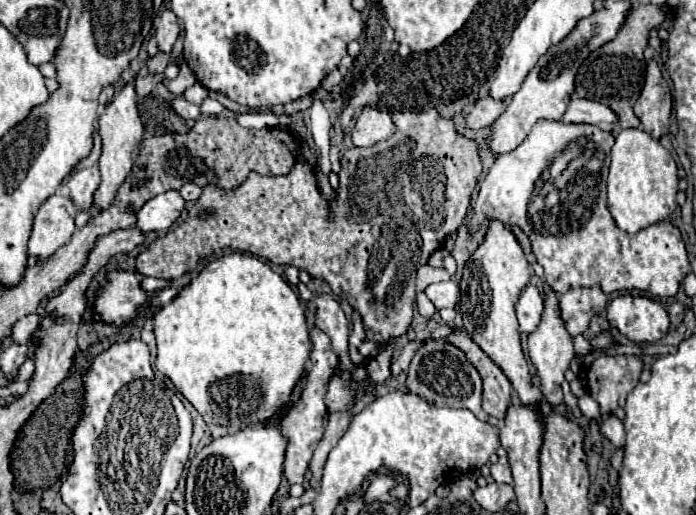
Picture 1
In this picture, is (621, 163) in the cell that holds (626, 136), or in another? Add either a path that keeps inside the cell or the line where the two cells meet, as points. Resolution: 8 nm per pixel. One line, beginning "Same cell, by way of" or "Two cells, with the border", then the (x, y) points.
Same cell, by way of (623, 150)

